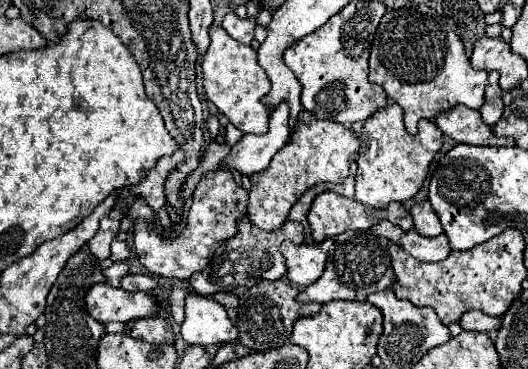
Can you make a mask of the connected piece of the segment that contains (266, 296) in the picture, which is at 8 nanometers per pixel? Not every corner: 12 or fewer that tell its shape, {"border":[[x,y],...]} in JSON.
{"border":[[285,280],[239,298],[239,340],[257,352],[289,342],[293,322],[321,310]]}

